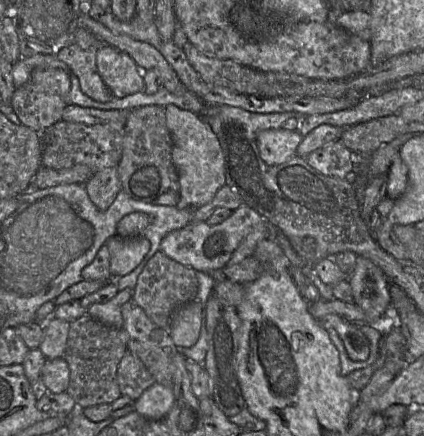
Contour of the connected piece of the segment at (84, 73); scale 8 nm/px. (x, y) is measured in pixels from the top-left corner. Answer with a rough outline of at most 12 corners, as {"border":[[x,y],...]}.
{"border":[[76,44],[56,57],[75,75],[81,91],[106,103],[114,96],[96,65],[97,50]]}

